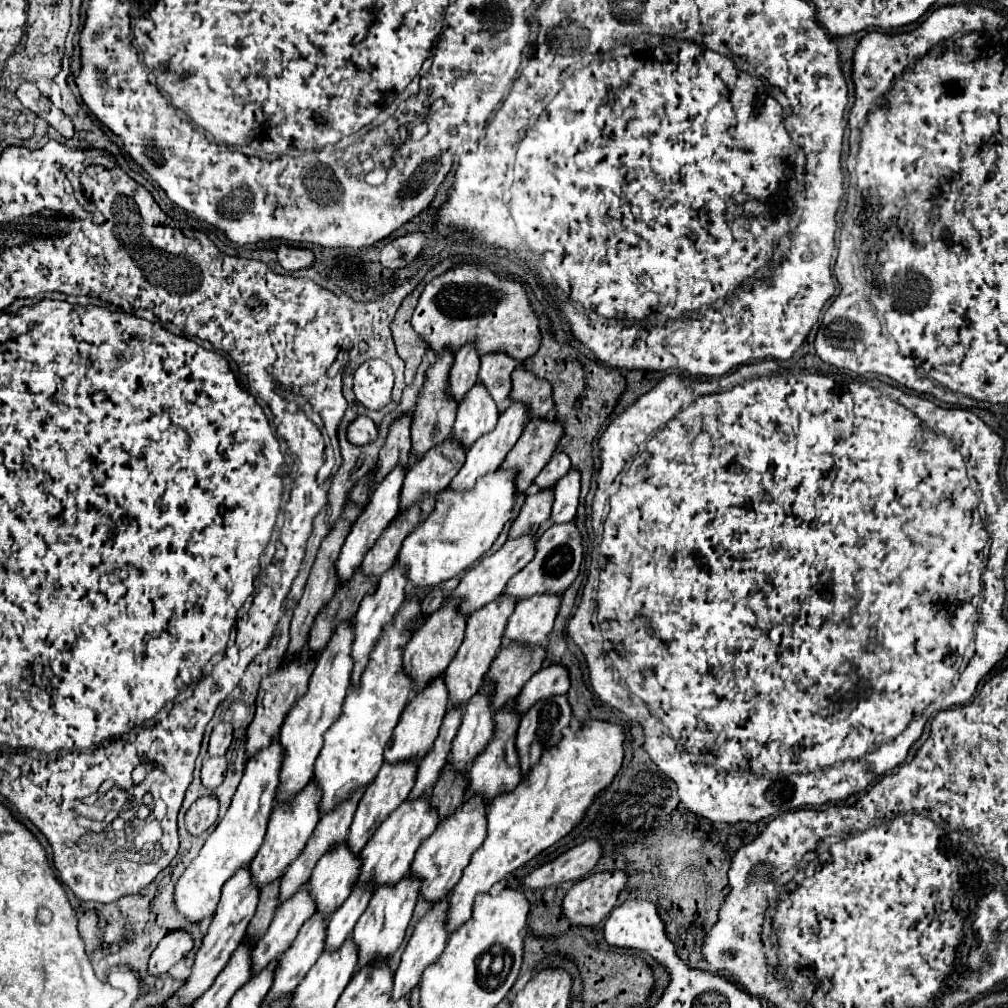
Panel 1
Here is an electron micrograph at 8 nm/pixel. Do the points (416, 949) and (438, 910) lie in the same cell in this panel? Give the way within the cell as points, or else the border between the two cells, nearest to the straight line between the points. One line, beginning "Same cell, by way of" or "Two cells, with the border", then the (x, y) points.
Same cell, by way of (424, 929)

